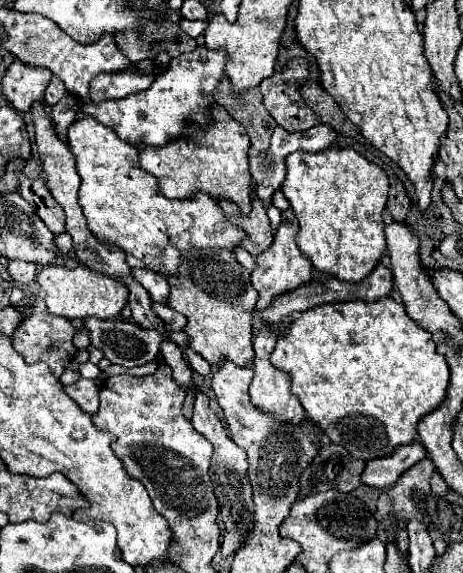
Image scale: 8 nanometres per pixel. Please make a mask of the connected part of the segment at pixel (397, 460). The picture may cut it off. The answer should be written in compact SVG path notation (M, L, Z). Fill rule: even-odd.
M421 442L397 446L397 450L391 456L369 460L365 470L363 470L361 482L367 484L367 486L375 486L375 488L393 486L397 482L397 478L405 470L409 470L409 466L417 464L425 456L427 456L427 450Z

